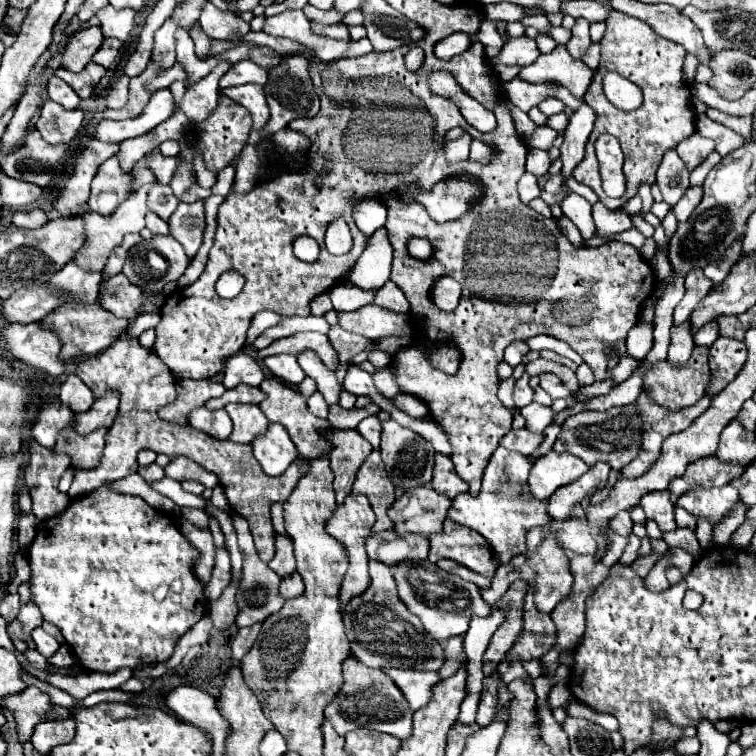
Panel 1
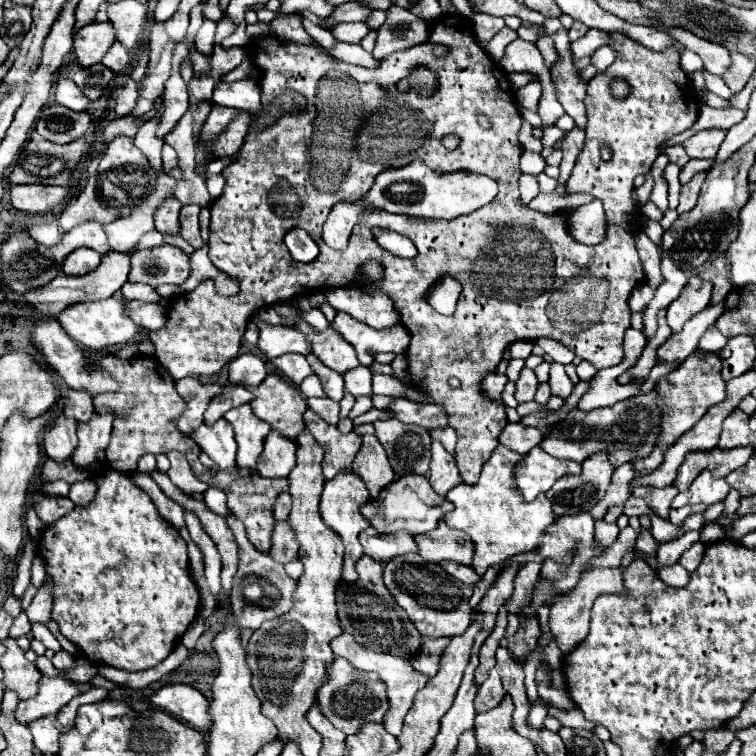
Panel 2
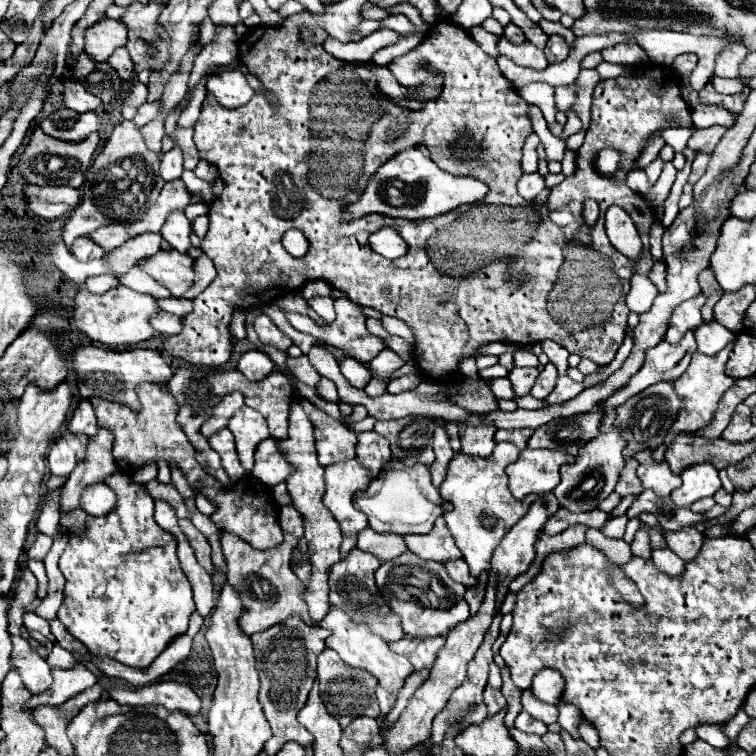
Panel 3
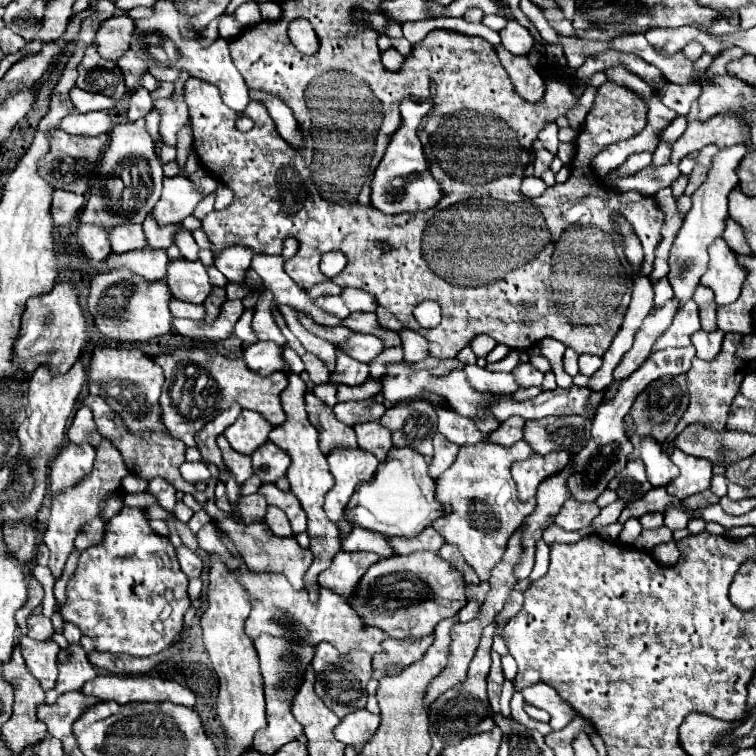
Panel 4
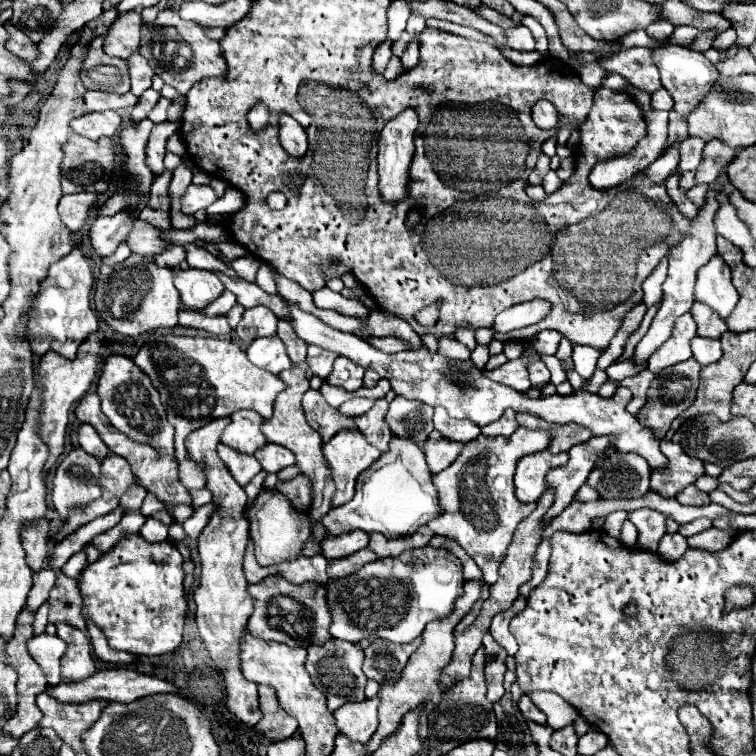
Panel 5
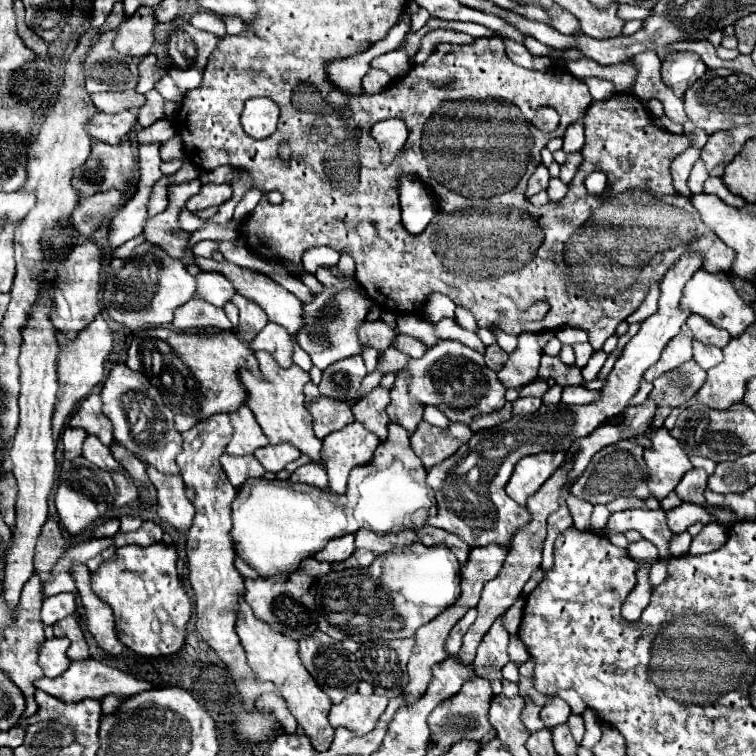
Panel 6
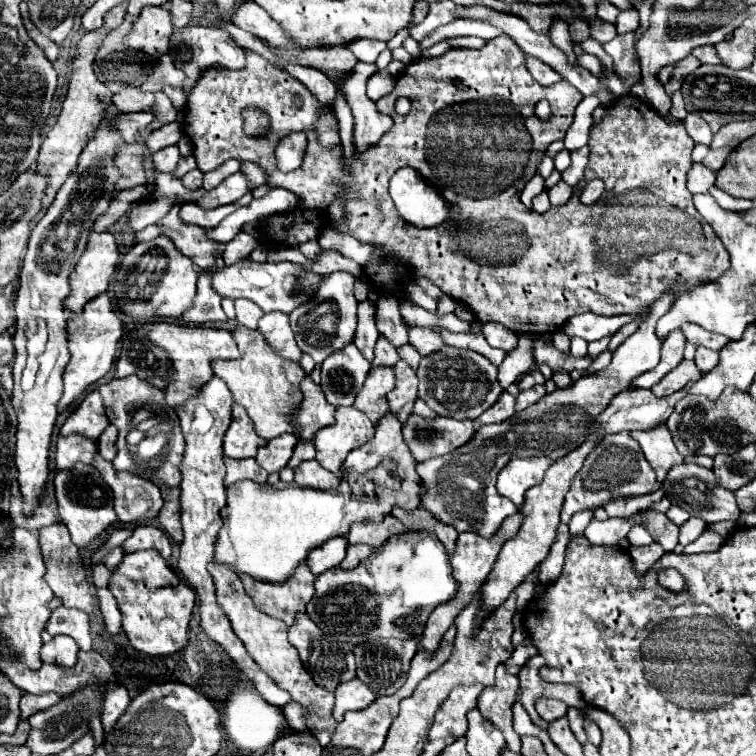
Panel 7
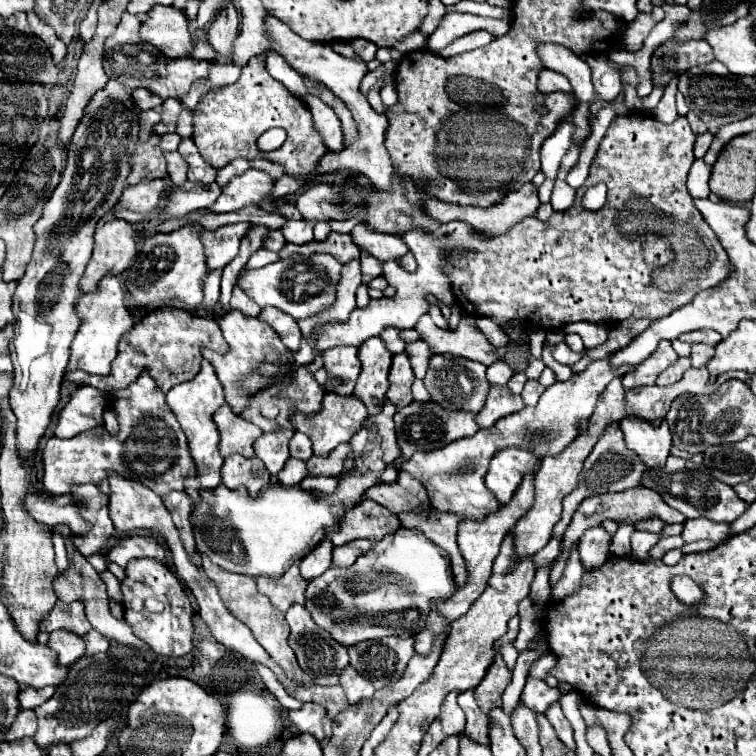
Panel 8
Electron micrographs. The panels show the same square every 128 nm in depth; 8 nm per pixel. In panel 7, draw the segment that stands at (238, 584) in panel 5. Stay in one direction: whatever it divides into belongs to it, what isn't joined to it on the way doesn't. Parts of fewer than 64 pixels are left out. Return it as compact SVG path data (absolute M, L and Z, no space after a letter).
M216 376L204 384L204 388L200 390L200 394L192 400L188 400L188 404L184 404L182 408L176 410L178 418L180 418L180 430L184 434L186 440L186 450L184 450L184 458L180 464L180 472L182 472L182 484L180 484L180 504L182 504L182 526L184 526L184 540L180 544L180 572L182 578L194 586L194 592L198 594L198 608L200 608L200 626L206 632L206 636L214 642L218 642L226 654L236 662L236 666L256 684L256 688L260 690L260 694L274 706L282 708L290 696L276 686L276 682L272 678L268 678L260 666L248 656L242 640L234 634L228 616L222 612L222 608L216 602L216 588L214 588L214 580L208 572L208 564L214 562L214 544L218 540L218 532L222 528L222 518L220 518L220 510L226 504L226 486L224 486L224 476L226 476L226 468L224 468L224 452L222 452L222 442L224 442L224 434L232 422L232 394L228 390L228 386L224 382L220 382Z

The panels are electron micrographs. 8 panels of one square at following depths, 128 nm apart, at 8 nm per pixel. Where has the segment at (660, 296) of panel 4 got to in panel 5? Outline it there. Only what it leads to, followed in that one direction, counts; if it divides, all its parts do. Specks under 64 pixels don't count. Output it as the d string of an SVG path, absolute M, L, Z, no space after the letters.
M660 298L656 304L652 304L652 306L648 308L648 312L646 312L646 316L644 316L644 320L642 320L640 328L638 328L638 330L628 338L628 342L626 342L626 350L624 350L624 354L622 354L622 358L620 358L620 360L626 360L626 358L630 358L630 356L634 354L636 344L638 344L638 342L642 340L642 336L648 332L648 328L650 328L650 324L652 324L652 320L654 320L654 316L656 316L656 312L658 312L660 304L662 304L662 298Z

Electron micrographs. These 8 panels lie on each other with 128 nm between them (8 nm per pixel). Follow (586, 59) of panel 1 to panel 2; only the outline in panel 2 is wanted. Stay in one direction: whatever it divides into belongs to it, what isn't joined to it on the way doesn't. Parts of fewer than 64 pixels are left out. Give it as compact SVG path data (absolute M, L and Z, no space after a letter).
M602 46L590 58L592 58L592 64L598 68L598 72L604 72L612 64L612 60L616 58L616 54L612 54L612 48Z

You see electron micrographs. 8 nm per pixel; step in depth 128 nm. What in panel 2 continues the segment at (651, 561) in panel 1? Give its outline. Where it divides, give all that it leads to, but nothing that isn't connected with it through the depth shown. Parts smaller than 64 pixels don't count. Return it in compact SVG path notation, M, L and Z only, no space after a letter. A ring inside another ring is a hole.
M702 514L688 516L688 518L684 520L684 524L682 524L682 528L680 528L680 532L678 532L676 538L680 538L680 536L682 536L684 532L688 532L688 530L700 530L700 526L702 526ZM642 528L640 538L636 540L636 548L638 548L642 554L646 554L646 556L656 556L658 540L654 540L654 536L650 536L650 532Z

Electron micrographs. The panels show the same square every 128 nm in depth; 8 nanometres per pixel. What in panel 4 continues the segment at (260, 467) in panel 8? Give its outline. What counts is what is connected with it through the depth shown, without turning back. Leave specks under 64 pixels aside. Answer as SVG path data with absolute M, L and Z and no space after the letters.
M224 434L218 436L218 446L222 450L222 458L224 458L224 464L232 470L234 478L238 484L246 482L250 476L252 476L252 462L250 462L250 456L244 456L244 454L238 454L226 440Z

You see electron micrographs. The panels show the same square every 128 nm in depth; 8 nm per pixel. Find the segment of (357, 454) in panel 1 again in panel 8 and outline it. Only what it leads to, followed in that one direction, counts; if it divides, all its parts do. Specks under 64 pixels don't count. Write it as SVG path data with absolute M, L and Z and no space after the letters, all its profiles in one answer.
M300 366L296 368L296 376L288 384L274 384L272 388L268 388L268 392L260 392L260 396L256 396L256 400L252 400L252 404L248 406L248 412L244 412L244 420L260 426L264 432L276 432L280 428L292 430L290 416L294 416L296 412L304 416L312 416L320 412L322 398L324 398L324 388L314 380L312 372Z

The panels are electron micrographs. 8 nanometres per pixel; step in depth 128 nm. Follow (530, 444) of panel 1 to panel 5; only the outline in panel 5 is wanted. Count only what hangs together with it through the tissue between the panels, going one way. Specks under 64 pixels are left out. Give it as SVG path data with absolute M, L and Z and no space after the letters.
M508 410L504 412L504 416L488 426L482 428L482 434L484 436L504 436L504 438L510 438L518 428L518 422L516 422L516 412L514 410Z

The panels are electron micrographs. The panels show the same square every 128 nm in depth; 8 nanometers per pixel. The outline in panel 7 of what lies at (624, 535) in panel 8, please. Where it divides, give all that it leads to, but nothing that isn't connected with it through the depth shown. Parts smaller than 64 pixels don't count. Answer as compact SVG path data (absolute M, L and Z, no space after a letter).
M660 488L660 490L656 490L652 494L644 494L644 496L634 496L634 498L626 498L626 500L612 500L606 504L606 512L608 512L608 516L616 516L616 518L630 518L634 512L648 510L662 496L664 496L664 490Z

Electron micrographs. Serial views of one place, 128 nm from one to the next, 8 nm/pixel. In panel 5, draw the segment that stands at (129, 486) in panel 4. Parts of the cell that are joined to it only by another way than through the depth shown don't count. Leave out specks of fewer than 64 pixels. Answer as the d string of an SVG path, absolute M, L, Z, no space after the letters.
M132 484L132 488L128 488L128 492L120 498L120 506L124 506L124 510L136 510L142 506L142 500L146 498L146 490L138 484Z

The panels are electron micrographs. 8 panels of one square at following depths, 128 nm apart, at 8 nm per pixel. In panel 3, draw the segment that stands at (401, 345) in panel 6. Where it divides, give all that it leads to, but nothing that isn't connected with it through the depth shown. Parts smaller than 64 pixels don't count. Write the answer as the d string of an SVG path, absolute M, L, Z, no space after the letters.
M338 298L336 300L336 320L328 326L318 326L318 324L314 324L314 320L310 316L304 316L304 314L296 314L296 312L284 312L284 314L296 330L300 330L304 334L312 334L316 338L322 338L324 342L344 350L346 354L354 356L360 362L374 360L386 348L386 342L382 338L378 338L378 336L374 336L366 330L366 316L362 314L362 306L356 306L356 302L352 302L348 298Z

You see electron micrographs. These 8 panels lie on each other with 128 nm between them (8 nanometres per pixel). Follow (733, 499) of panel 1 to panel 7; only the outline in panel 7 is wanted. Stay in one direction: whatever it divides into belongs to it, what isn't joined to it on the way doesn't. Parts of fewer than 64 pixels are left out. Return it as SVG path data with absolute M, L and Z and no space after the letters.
M658 424L652 430L646 432L632 432L632 438L640 444L646 460L650 462L650 466L656 472L656 480L662 484L666 480L666 474L672 466L682 464L684 456L676 450L674 440L666 428L666 424Z

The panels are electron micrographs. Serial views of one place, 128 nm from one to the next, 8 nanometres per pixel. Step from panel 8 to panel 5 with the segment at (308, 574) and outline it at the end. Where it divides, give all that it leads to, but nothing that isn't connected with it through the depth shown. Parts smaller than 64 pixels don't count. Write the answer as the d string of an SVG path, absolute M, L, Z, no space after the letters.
M352 530L348 534L328 536L328 540L322 542L322 556L328 560L348 556L352 552L358 552L360 548L366 548L368 542L370 542L370 536L364 530Z

